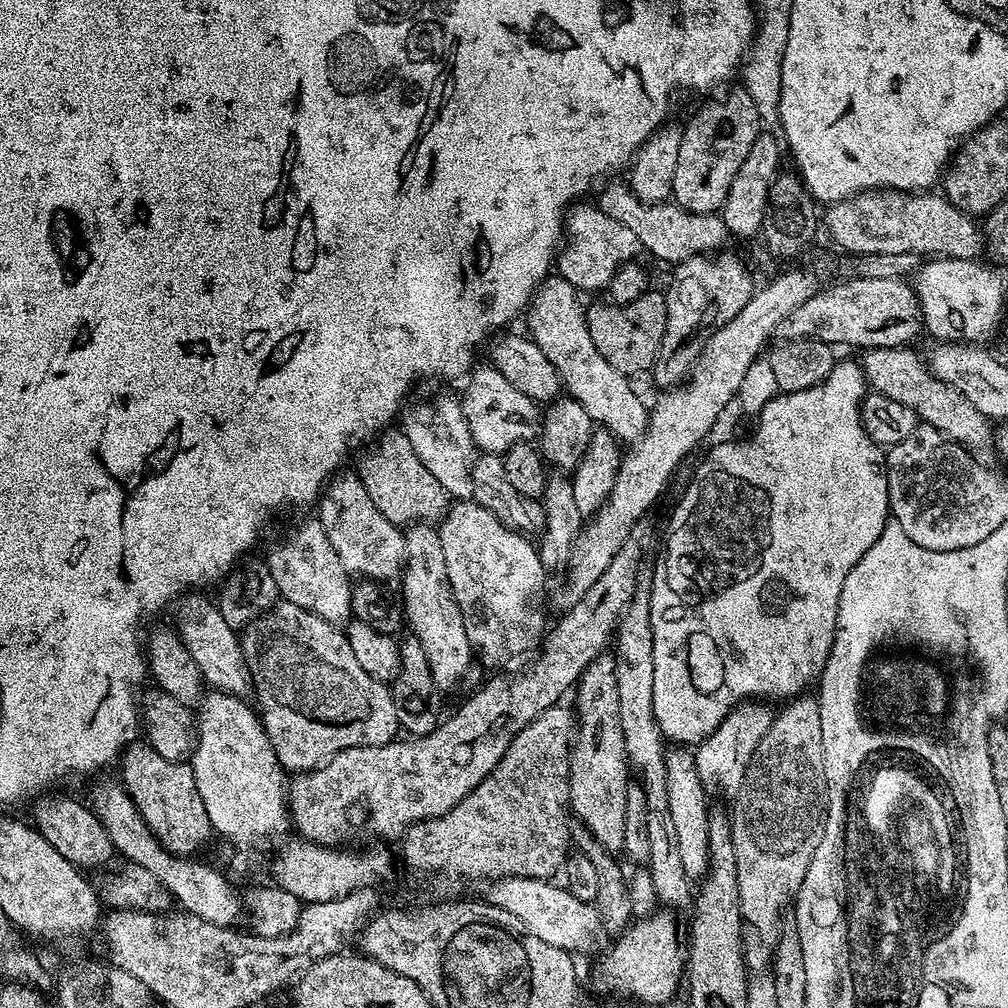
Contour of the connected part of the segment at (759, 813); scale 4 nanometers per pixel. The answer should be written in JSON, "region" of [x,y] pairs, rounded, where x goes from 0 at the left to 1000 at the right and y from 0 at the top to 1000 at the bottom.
{"region":[[[795,688],[779,697],[775,706],[771,705],[766,711],[764,724],[752,736],[752,744],[748,744],[745,756],[738,765],[738,771],[734,781],[729,783],[730,799],[724,802],[724,813],[726,815],[726,830],[728,831],[728,853],[732,855],[732,895],[734,896],[734,906],[739,918],[754,933],[769,934],[774,927],[776,910],[783,904],[784,898],[789,894],[794,886],[796,875],[800,871],[800,863],[804,863],[804,855],[808,851],[808,843],[812,843],[812,835],[815,835],[817,824],[819,823],[819,812],[823,808],[821,796],[821,777],[817,767],[817,749],[815,748],[815,712],[813,711],[813,696],[809,689]]]}

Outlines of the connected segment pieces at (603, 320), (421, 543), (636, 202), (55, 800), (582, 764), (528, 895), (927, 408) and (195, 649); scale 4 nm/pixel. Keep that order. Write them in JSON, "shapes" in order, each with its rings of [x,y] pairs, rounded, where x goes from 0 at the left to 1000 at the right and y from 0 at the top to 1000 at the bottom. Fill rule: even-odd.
{"shapes":[[[[642,288],[627,302],[617,303],[600,300],[582,307],[585,335],[593,343],[593,351],[609,363],[617,372],[631,375],[634,369],[646,366],[655,353],[655,340],[661,327],[661,300],[658,289]],[[651,357],[651,359],[650,359]],[[647,361],[647,362],[646,362]]],[[[429,520],[408,521],[402,527],[404,554],[399,568],[401,611],[408,619],[410,630],[419,637],[428,669],[436,686],[448,684],[470,655],[470,644],[462,628],[453,595],[449,591],[445,570],[442,569],[442,554],[438,547],[436,525]]],[[[622,182],[619,183],[605,184],[596,192],[595,198],[593,197],[593,205],[601,212],[605,212],[605,216],[613,216],[613,220],[617,220],[617,224],[625,224],[625,228],[629,228],[636,247],[640,251],[643,249],[645,253],[660,258],[664,264],[670,264],[679,258],[684,258],[687,254],[706,252],[719,245],[718,237],[723,237],[724,231],[722,225],[718,223],[717,213],[697,214],[691,210],[682,210],[670,200],[640,200]]],[[[60,788],[45,789],[31,799],[31,813],[42,831],[46,831],[46,835],[50,835],[50,839],[54,839],[54,843],[58,843],[58,847],[62,847],[62,851],[69,854],[74,861],[88,863],[87,861],[99,861],[102,857],[109,856],[111,849],[113,850],[113,842],[109,827],[105,827],[105,819],[101,819],[99,811],[84,795],[82,798],[69,790],[56,789]]],[[[601,645],[595,651],[589,653],[581,661],[581,665],[575,670],[575,674],[571,676],[569,680],[569,690],[571,687],[571,698],[569,697],[569,709],[571,712],[571,728],[567,731],[567,745],[563,748],[563,796],[568,806],[576,818],[582,821],[583,828],[589,834],[592,833],[596,837],[598,844],[603,847],[615,847],[619,845],[619,824],[621,823],[621,813],[625,807],[625,801],[623,801],[623,770],[625,774],[625,763],[623,761],[623,749],[621,748],[621,732],[617,728],[617,712],[613,708],[613,677],[611,676],[611,661],[613,655],[606,646]]],[[[503,869],[483,878],[482,893],[498,903],[506,903],[506,907],[510,907],[510,911],[514,911],[514,915],[518,915],[518,919],[526,923],[526,927],[538,931],[538,935],[546,935],[546,938],[554,938],[558,943],[568,946],[585,943],[599,925],[590,896],[574,894],[562,880],[548,876],[552,875],[547,872]]],[[[898,343],[895,345],[863,345],[856,350],[855,364],[857,366],[857,376],[860,384],[866,390],[873,390],[887,399],[895,399],[909,408],[910,414],[916,420],[931,426],[934,431],[940,434],[942,438],[953,440],[960,446],[969,446],[968,444],[983,445],[986,440],[986,425],[980,414],[975,413],[946,383],[935,379],[935,375],[928,373],[924,364],[908,349],[908,344]]],[[[187,589],[182,595],[179,619],[177,618],[179,636],[185,641],[185,645],[188,645],[188,653],[192,653],[203,680],[215,686],[227,687],[229,690],[249,691],[252,687],[250,670],[244,661],[235,624],[226,620],[224,613],[220,613],[217,602],[211,596],[209,599],[202,589]]]]}

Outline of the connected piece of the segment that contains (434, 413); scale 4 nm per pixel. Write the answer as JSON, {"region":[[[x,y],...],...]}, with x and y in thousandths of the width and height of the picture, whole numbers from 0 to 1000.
{"region":[[[437,393],[422,401],[413,401],[405,409],[399,427],[407,435],[411,448],[419,454],[419,462],[435,474],[445,493],[452,496],[467,495],[469,490],[468,460],[472,457],[474,445],[467,435],[466,423],[459,411],[455,396],[447,397]]]}

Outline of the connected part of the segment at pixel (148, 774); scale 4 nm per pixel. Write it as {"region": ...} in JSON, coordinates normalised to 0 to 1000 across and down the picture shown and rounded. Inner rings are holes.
{"region":[[[132,736],[127,739],[126,742],[123,743],[121,747],[121,759],[123,758],[123,771],[121,771],[121,777],[129,788],[129,792],[133,796],[133,800],[138,806],[141,808],[141,812],[145,815],[145,819],[148,823],[151,824],[152,829],[154,829],[155,834],[159,836],[166,845],[171,846],[172,849],[181,849],[184,851],[190,851],[193,850],[195,847],[194,845],[198,845],[201,843],[202,840],[206,837],[206,832],[211,832],[212,826],[210,824],[210,816],[208,815],[208,812],[204,808],[204,800],[200,800],[200,788],[196,788],[196,780],[192,776],[192,768],[190,767],[190,760],[189,757],[187,756],[178,756],[175,754],[166,754],[165,752],[161,752],[157,749],[156,746],[151,743],[151,739],[146,736]]]}

